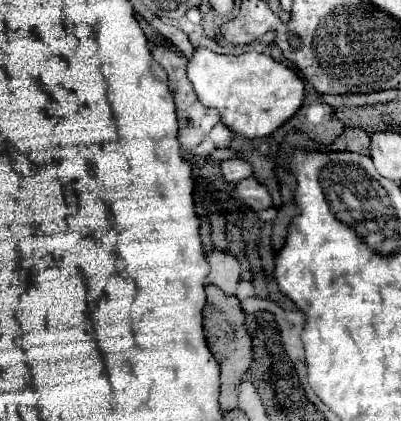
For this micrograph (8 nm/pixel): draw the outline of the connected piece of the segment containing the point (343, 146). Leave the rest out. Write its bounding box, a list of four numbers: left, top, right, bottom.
[329,128,369,154]

